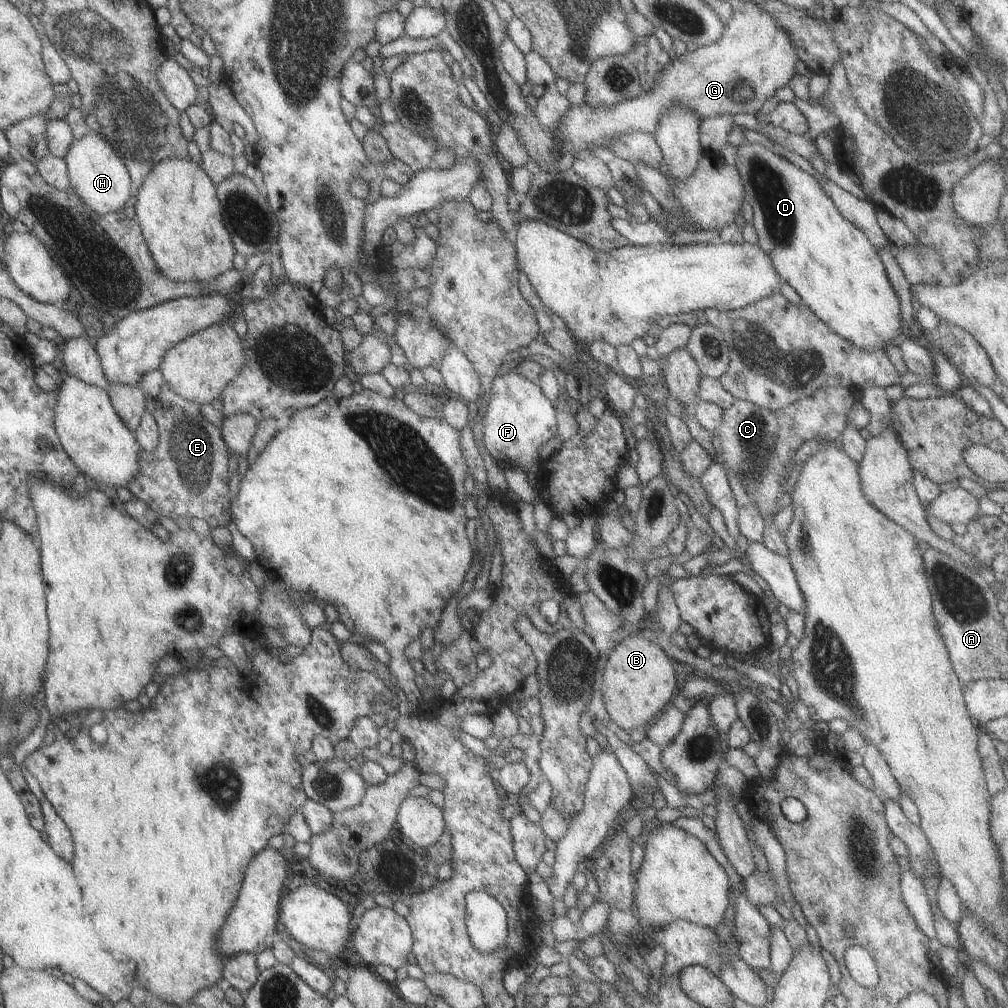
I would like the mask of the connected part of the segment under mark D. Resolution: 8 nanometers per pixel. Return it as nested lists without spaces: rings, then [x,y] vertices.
[[[744,142],[736,147],[735,170],[739,174],[744,197],[751,206],[752,224],[755,228],[759,247],[771,260],[779,278],[789,284],[801,298],[801,303],[813,312],[827,328],[855,348],[871,350],[887,344],[899,343],[901,318],[897,296],[887,282],[885,272],[875,248],[865,236],[845,220],[831,200],[823,194],[815,178],[797,168],[784,157],[774,154],[767,147],[755,142]]]

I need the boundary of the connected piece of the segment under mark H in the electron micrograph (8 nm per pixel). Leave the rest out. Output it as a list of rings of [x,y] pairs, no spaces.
[[[93,131],[84,137],[73,139],[62,159],[66,164],[68,188],[87,208],[98,215],[121,211],[133,194],[123,161],[111,150],[109,144]]]

